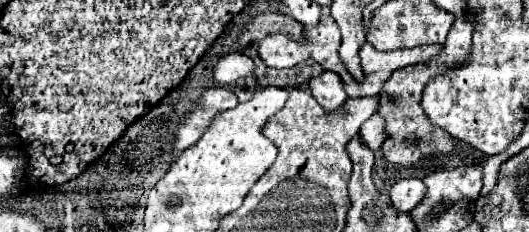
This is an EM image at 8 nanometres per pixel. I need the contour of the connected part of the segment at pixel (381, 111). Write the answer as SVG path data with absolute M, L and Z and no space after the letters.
M456 18L450 36L446 38L446 52L438 56L438 60L426 64L426 66L406 66L396 70L382 86L380 90L380 104L376 110L376 116L384 118L384 134L386 140L382 144L384 158L394 164L396 168L414 168L422 170L422 166L428 164L428 158L440 158L440 156L456 156L462 152L462 142L450 136L446 130L438 128L430 122L422 108L422 88L426 82L430 82L434 76L444 74L448 70L454 70L462 66L462 62L468 60L470 48L472 48L472 24L466 18Z

